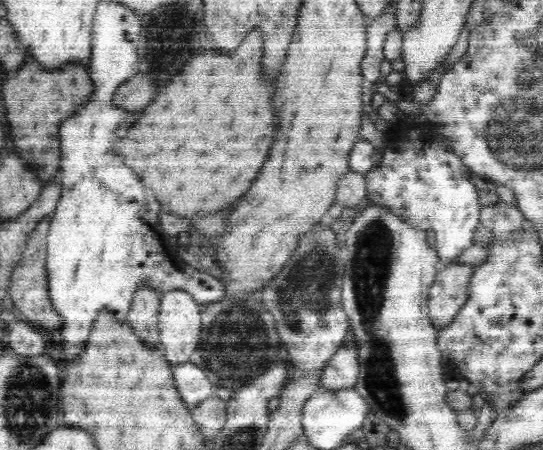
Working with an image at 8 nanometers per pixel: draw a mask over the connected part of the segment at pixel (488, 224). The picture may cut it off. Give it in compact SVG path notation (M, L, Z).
M501 200L496 205L481 209L479 225L475 229L474 244L488 245L489 238L506 238L508 233L527 225L520 208L510 206Z

